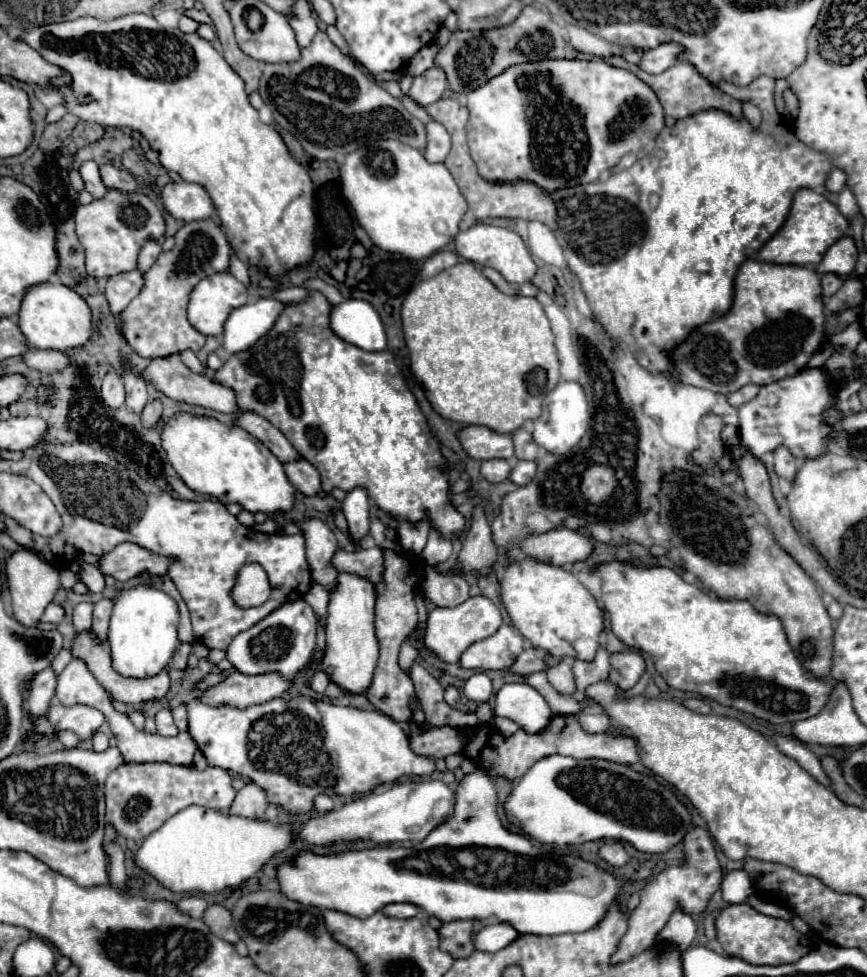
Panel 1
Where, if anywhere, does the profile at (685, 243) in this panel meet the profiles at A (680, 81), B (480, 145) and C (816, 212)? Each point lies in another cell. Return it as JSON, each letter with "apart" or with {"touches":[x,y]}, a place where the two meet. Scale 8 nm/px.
{"A":{"touches":[710,108]},"B":{"touches":[517,180]},"C":{"touches":[787,215]}}

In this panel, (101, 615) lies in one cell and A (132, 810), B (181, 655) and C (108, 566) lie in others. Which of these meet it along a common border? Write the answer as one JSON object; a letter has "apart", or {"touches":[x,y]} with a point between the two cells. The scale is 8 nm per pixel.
{"A":"apart","B":"apart","C":"apart"}

